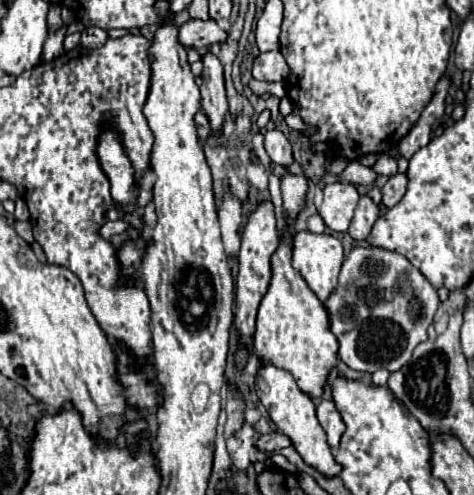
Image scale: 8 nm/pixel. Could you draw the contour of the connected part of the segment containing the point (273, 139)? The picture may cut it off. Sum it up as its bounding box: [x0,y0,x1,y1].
[265,129,293,167]

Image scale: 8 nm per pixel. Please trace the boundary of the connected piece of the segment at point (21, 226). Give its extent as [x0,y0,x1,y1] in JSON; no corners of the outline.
[14,221,34,245]

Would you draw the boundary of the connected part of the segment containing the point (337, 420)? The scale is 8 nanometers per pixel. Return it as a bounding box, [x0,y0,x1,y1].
[317,399,345,449]

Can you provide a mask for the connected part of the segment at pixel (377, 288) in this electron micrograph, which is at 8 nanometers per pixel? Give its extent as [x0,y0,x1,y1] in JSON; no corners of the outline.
[325,247,439,373]

